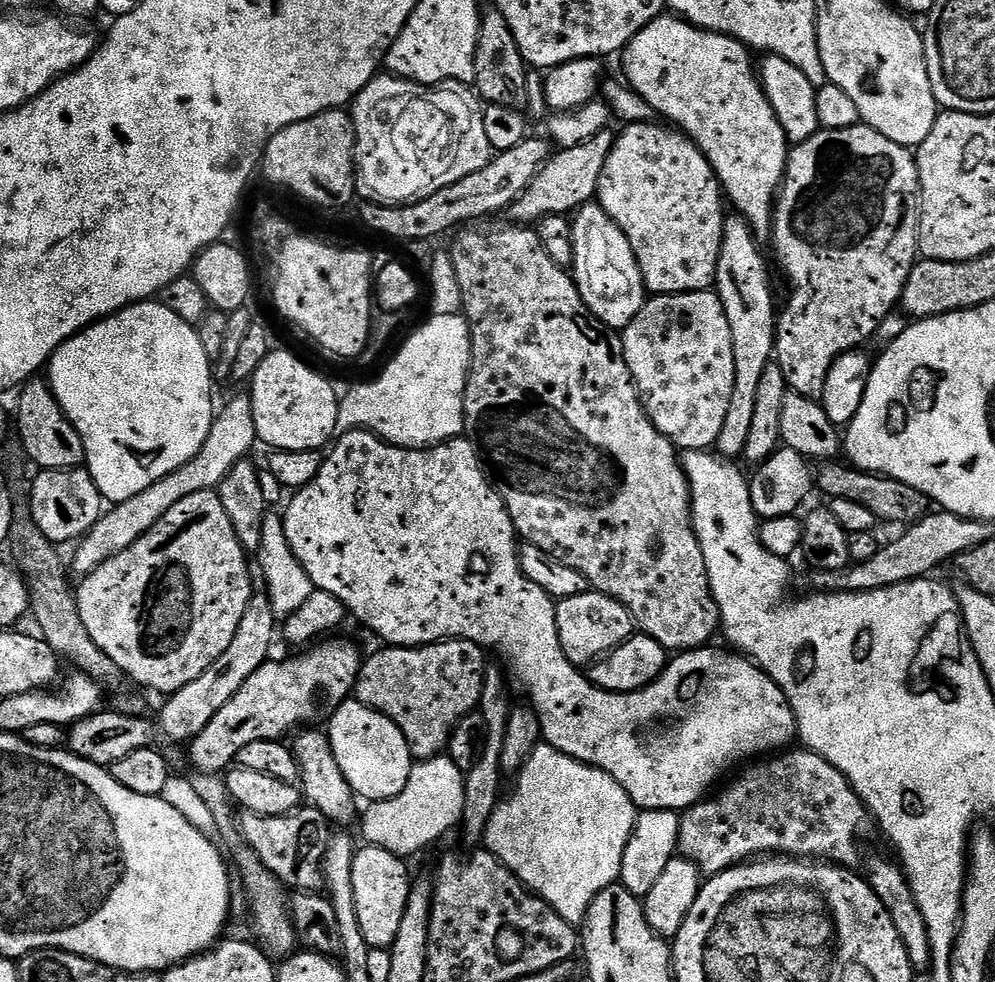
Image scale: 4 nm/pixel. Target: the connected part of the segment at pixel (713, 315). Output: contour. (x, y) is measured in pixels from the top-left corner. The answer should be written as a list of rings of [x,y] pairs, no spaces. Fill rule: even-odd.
[[[712,290],[653,295],[645,299],[634,322],[624,327],[622,339],[626,366],[630,370],[637,393],[644,401],[644,408],[652,425],[668,437],[677,449],[711,449],[722,430],[722,424],[726,422],[736,377],[734,338],[719,295]]]

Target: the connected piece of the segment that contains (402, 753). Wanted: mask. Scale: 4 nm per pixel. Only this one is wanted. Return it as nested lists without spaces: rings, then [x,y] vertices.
[[[355,698],[344,700],[333,712],[326,731],[334,750],[334,758],[353,792],[359,799],[369,803],[397,797],[405,789],[414,763],[412,749],[405,735],[390,718],[366,707]]]

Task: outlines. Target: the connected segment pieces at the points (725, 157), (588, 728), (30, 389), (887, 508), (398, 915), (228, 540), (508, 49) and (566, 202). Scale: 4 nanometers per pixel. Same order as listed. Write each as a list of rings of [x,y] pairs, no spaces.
[[[661,14],[624,47],[622,76],[628,87],[653,107],[657,117],[665,121],[673,120],[668,122],[704,153],[731,207],[733,204],[736,207],[733,209],[752,225],[753,232],[763,234],[771,233],[774,228],[774,209],[780,185],[784,182],[790,145],[774,106],[770,106],[766,98],[764,85],[758,79],[758,68],[754,60],[752,64],[751,55],[753,53],[748,45],[735,40],[733,36],[695,28],[675,14]]]
[[[353,430],[343,433],[331,445],[332,453],[329,451],[325,455],[322,470],[318,470],[315,478],[293,495],[296,497],[289,502],[288,509],[282,512],[290,550],[311,578],[313,587],[326,590],[326,594],[334,594],[334,598],[344,603],[347,615],[351,619],[353,616],[358,623],[365,624],[374,635],[384,639],[385,645],[394,648],[421,648],[424,644],[438,644],[442,640],[472,640],[488,650],[497,648],[501,658],[508,663],[507,671],[510,676],[512,671],[511,679],[513,681],[516,679],[520,683],[521,690],[528,695],[527,703],[538,714],[543,743],[554,746],[554,750],[578,762],[600,768],[606,774],[613,776],[640,810],[657,808],[680,812],[690,809],[705,799],[704,791],[727,770],[728,763],[736,764],[743,756],[752,756],[755,752],[772,754],[777,750],[787,749],[791,745],[788,743],[797,739],[796,715],[792,712],[786,694],[772,681],[772,677],[766,675],[764,669],[751,659],[740,654],[735,656],[732,652],[723,652],[720,648],[712,648],[713,646],[694,648],[673,655],[663,674],[642,690],[607,692],[593,684],[577,665],[570,663],[566,658],[562,650],[562,642],[558,642],[557,601],[549,596],[546,590],[542,590],[542,586],[538,586],[524,576],[524,572],[520,569],[516,528],[512,525],[504,499],[492,487],[475,443],[471,439],[464,439],[468,438],[445,440],[444,443],[431,448],[399,448],[396,444],[386,443],[372,432]]]
[[[33,378],[19,389],[20,405],[14,408],[14,428],[20,431],[20,444],[24,452],[37,465],[37,469],[66,470],[78,468],[84,464],[84,447],[78,430],[66,418],[62,406],[52,393],[47,379]]]
[[[824,462],[818,468],[818,488],[828,495],[832,500],[849,500],[850,502],[858,502],[866,510],[870,510],[870,514],[876,516],[877,521],[888,524],[904,524],[900,526],[911,526],[917,524],[921,518],[929,515],[930,505],[929,497],[924,496],[914,486],[906,486],[906,482],[895,480],[893,476],[885,476],[874,472],[862,472],[859,467],[849,466],[847,463],[841,462]]]
[[[364,846],[354,858],[354,906],[358,910],[358,926],[362,926],[362,938],[366,938],[369,949],[391,949],[394,938],[398,938],[398,925],[408,905],[408,868],[401,857],[385,848]]]
[[[215,491],[190,494],[190,498],[182,498],[178,506],[170,506],[166,515],[149,532],[142,534],[134,542],[134,546],[114,554],[109,560],[102,562],[98,570],[79,581],[80,588],[78,584],[75,589],[78,614],[82,618],[82,623],[86,625],[86,630],[90,630],[90,638],[94,638],[96,645],[118,665],[127,679],[129,676],[134,683],[141,684],[141,689],[153,688],[156,692],[171,694],[194,682],[194,678],[201,676],[215,660],[222,658],[222,654],[226,654],[226,646],[234,642],[238,634],[238,622],[242,622],[242,614],[246,614],[246,606],[254,591],[252,576],[248,573],[248,560],[249,553],[245,552],[238,542],[238,534],[234,534],[234,526],[230,526],[230,518],[226,515],[226,509],[222,507],[219,495]]]
[[[495,10],[485,11],[480,18],[478,46],[474,58],[476,95],[485,105],[524,110],[528,104],[528,72],[530,73],[529,65],[524,63],[518,50],[518,42],[514,42],[514,34],[504,15]]]
[[[598,130],[585,144],[561,148],[555,154],[549,155],[544,167],[530,182],[527,190],[521,194],[520,199],[512,203],[511,219],[517,225],[532,226],[547,216],[568,216],[583,204],[593,203],[597,199],[596,191],[602,178],[602,166],[606,166],[613,139],[613,133]]]

